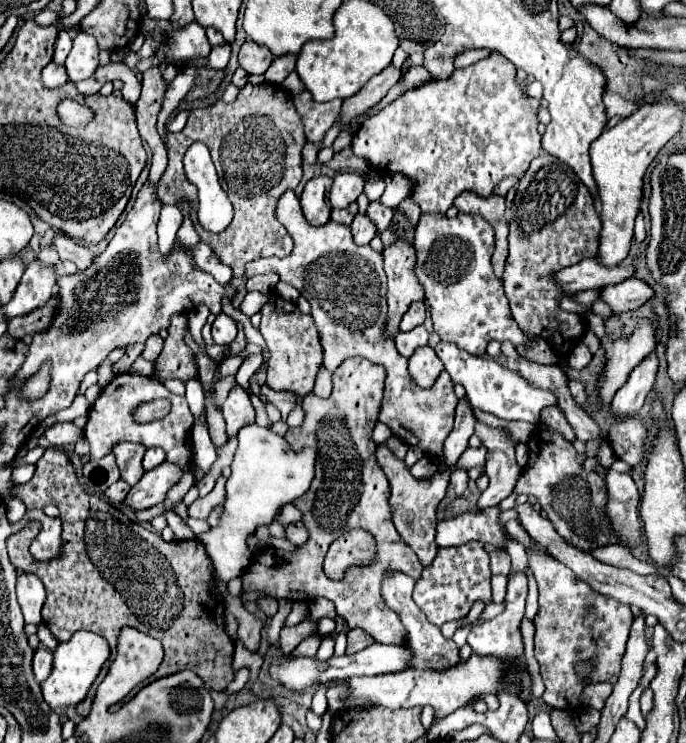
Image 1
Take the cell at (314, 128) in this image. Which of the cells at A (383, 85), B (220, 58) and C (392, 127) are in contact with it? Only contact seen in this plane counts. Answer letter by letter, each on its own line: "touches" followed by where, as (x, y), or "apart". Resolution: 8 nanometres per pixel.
A: touches (340, 110)
B: apart
C: apart

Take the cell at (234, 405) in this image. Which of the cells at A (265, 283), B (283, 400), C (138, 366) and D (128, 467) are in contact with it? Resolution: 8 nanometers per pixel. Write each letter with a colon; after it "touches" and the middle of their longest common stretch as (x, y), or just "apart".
A: apart
B: apart
C: apart
D: apart

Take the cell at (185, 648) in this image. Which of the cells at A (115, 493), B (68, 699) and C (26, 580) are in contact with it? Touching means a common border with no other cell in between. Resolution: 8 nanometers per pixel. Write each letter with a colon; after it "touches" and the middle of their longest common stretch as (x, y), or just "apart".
A: touches (109, 501)
B: touches (89, 631)
C: touches (44, 588)

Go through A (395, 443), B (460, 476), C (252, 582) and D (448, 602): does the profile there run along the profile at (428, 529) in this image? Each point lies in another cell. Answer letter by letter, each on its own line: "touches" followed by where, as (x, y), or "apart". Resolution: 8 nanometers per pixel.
A: touches (393, 453)
B: touches (455, 470)
C: touches (391, 512)
D: touches (433, 558)

